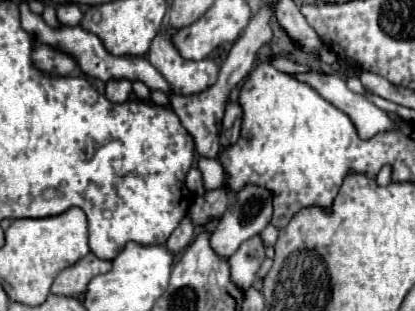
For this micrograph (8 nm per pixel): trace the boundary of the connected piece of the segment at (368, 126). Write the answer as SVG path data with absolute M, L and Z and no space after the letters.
M307 71L307 73L297 73L295 79L311 85L323 99L327 99L337 109L347 113L351 121L355 123L359 137L363 139L371 139L373 135L395 127L387 111L381 111L379 107L375 107L365 95L353 93L341 75Z

